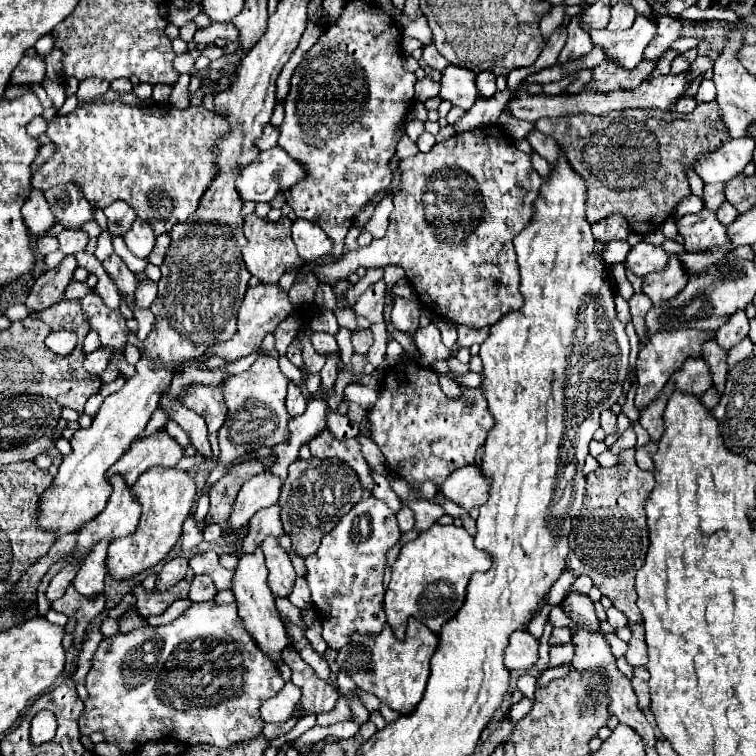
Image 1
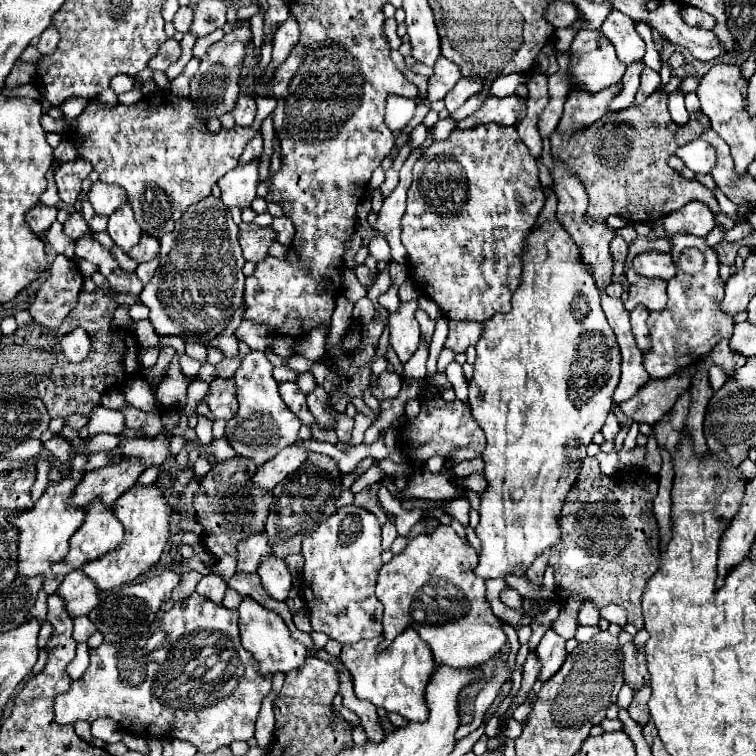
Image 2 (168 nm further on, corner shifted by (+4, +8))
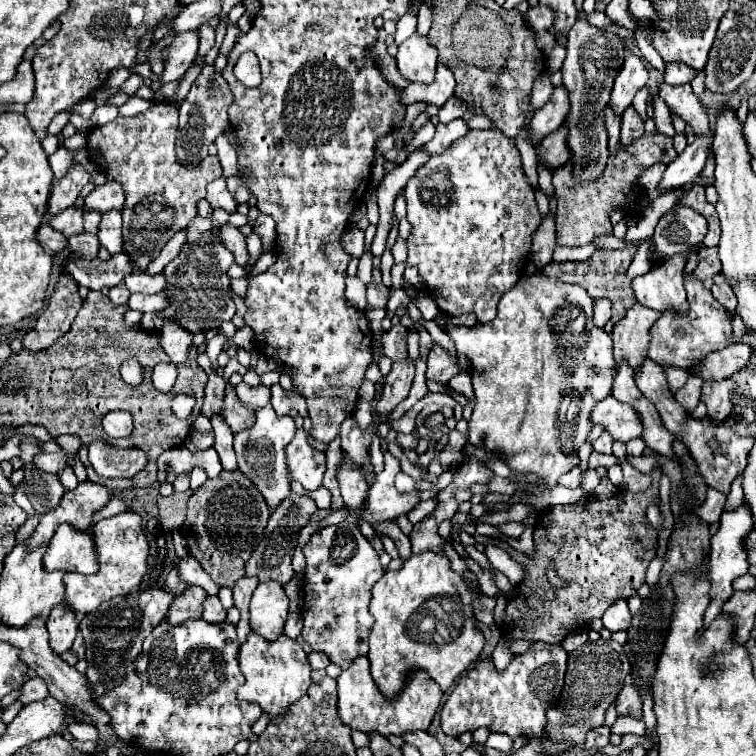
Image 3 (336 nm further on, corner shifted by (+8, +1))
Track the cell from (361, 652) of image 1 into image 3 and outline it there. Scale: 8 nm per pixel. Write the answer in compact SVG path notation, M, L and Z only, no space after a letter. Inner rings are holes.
M366 655L356 657L348 669L338 677L338 713L340 719L352 729L360 731L378 731L380 735L400 735L404 731L428 729L442 701L442 689L432 681L426 671L414 669L406 677L408 681L396 697L384 697L370 675L370 661Z

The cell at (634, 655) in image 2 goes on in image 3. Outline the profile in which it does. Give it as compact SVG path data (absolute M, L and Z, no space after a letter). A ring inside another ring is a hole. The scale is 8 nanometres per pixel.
M628 683L624 685L624 689L620 691L618 699L616 699L616 711L618 715L632 715L636 719L642 719L642 701L640 701L640 693L636 689L636 685Z

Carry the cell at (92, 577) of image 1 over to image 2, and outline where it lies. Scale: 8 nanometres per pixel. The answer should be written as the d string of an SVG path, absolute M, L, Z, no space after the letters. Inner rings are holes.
M82 570L70 572L60 584L58 594L64 600L64 608L70 618L86 616L98 604L98 590Z

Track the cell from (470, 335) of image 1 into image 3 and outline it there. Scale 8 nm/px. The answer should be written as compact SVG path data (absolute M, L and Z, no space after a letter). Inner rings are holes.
M432 345L428 355L428 371L426 377L438 383L448 383L452 375L460 373L460 355L450 355L444 347Z

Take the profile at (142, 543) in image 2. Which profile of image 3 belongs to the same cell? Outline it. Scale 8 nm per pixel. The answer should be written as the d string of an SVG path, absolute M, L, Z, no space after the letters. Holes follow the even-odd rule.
M122 511L110 519L98 521L94 525L94 541L96 541L96 549L100 557L98 573L90 577L68 573L64 577L64 585L66 585L64 599L68 601L70 609L76 611L78 615L92 613L102 601L132 593L142 583L148 569L150 543L142 525L142 517L136 511Z

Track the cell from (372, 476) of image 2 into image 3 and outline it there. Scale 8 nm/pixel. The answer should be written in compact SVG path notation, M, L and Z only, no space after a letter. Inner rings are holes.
M344 508L339 511L332 512L330 516L327 516L319 522L318 530L328 527L330 525L338 525L343 522L348 516L348 509Z

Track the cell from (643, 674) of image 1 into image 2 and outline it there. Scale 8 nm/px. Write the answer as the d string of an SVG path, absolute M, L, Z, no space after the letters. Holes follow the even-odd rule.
M646 684L642 690L634 692L634 702L628 708L628 714L632 720L636 720L636 724L640 724L642 728L650 722L650 714L648 714L648 698L650 698L650 686Z

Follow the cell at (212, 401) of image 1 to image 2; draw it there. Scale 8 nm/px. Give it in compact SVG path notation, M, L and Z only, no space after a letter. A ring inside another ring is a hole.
M216 378L210 384L210 394L206 396L206 404L210 406L210 410L216 418L224 418L224 420L234 418L236 410L238 410L234 378L228 378L228 380Z

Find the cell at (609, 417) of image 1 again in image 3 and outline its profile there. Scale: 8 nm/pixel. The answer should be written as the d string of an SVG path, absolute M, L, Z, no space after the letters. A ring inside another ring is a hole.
M602 433L594 443L592 443L594 451L600 451L600 453L612 453L612 437L608 433Z

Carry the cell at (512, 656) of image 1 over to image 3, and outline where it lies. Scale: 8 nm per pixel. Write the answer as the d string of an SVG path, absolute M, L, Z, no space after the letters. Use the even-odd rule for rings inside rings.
M420 553L412 555L404 561L402 569L386 571L386 575L372 587L372 603L370 613L374 615L374 627L370 633L370 673L378 685L378 689L386 697L394 697L404 681L406 673L412 669L424 669L440 687L448 691L458 675L468 671L480 657L486 639L476 625L472 601L478 599L476 593L476 575L468 573L454 573L450 567L450 559L440 553Z

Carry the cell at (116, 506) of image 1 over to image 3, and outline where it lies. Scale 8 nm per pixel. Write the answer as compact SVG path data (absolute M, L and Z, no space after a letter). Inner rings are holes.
M68 523L60 525L48 543L48 551L44 555L44 569L76 571L82 575L96 573L100 569L100 561L92 531L72 529L72 525Z

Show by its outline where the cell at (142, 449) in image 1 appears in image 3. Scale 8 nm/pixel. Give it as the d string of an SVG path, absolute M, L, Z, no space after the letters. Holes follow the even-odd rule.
M92 481L78 483L74 491L64 493L60 505L54 511L48 511L46 515L42 515L36 531L28 539L28 545L36 547L50 541L50 537L62 523L70 523L74 529L88 529L92 525L94 515L104 505L108 505L112 497L114 497L112 489L104 485L98 485Z

